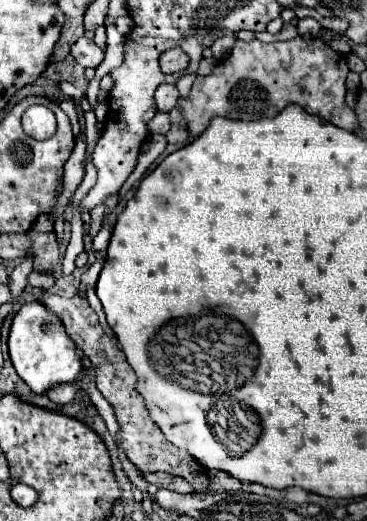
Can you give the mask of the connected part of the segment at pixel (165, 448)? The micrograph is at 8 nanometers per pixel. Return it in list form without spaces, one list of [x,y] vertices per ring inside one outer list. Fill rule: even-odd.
[[[43,292],[39,302],[53,312],[61,324],[67,330],[67,336],[71,336],[71,340],[77,344],[77,348],[91,358],[93,366],[99,368],[99,376],[97,376],[97,390],[105,396],[105,400],[115,408],[115,416],[121,428],[121,446],[127,454],[127,458],[143,472],[171,472],[175,476],[183,476],[189,482],[195,484],[197,492],[205,492],[207,490],[207,474],[205,468],[185,450],[175,448],[161,432],[161,428],[151,420],[145,400],[143,396],[139,396],[139,392],[135,390],[137,384],[137,376],[131,370],[131,366],[125,360],[125,354],[117,350],[115,342],[101,330],[97,314],[93,312],[93,308],[89,306],[89,302],[85,298],[63,298],[63,296],[55,296],[55,294],[47,294]]]

